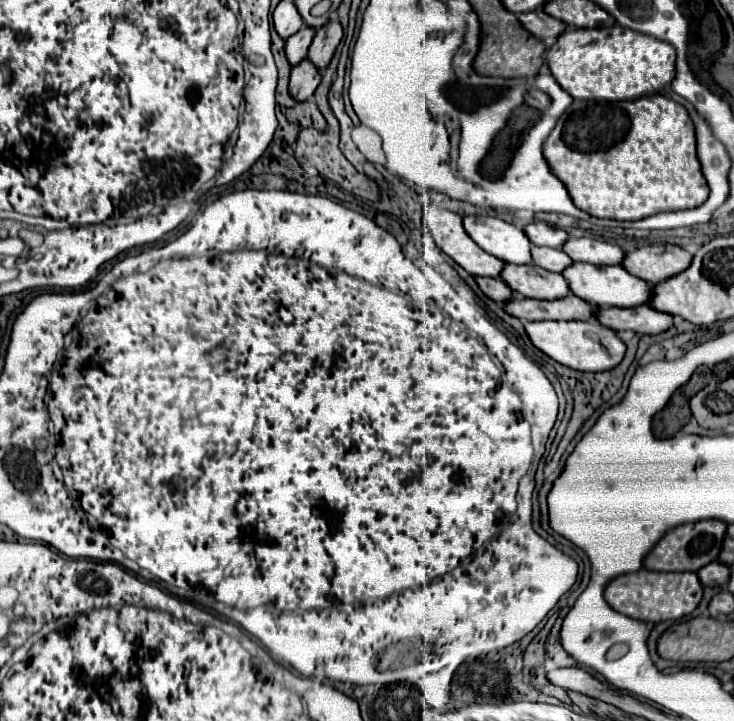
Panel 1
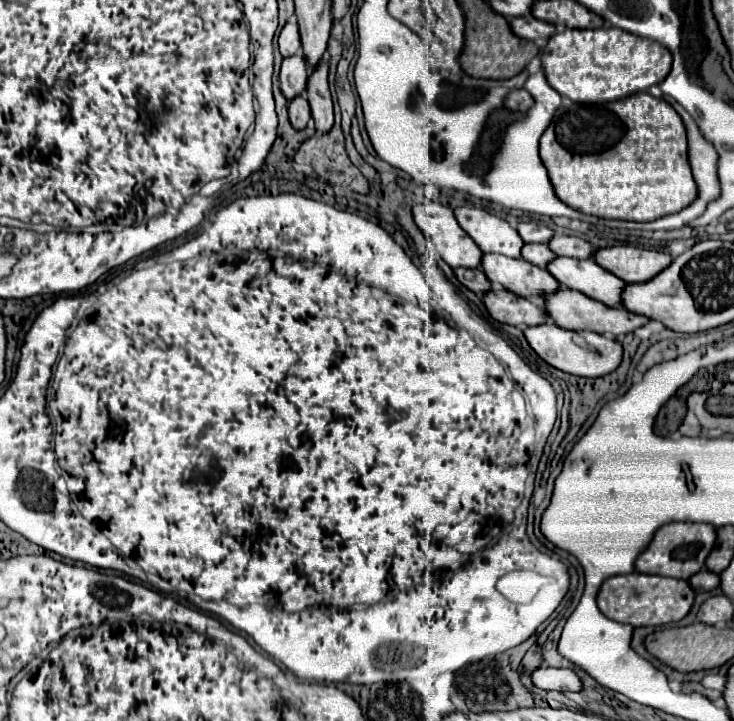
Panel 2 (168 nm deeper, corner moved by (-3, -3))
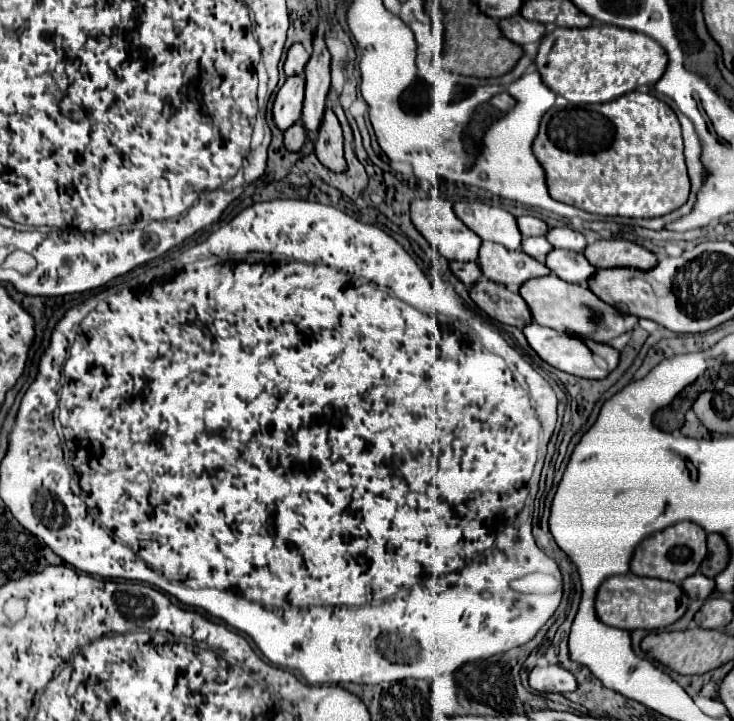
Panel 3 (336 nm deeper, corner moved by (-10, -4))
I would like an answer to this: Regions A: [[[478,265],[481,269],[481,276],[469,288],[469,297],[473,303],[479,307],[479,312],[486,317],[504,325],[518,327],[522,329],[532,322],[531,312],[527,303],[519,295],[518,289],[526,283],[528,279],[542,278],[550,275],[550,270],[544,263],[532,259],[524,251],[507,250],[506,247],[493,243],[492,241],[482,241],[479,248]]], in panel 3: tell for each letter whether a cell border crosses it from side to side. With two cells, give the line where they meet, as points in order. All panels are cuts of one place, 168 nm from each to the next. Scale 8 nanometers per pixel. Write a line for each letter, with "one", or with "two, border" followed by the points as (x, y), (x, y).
A: two, border (482, 275), (484, 274), (491, 281), (498, 282), (517, 292)

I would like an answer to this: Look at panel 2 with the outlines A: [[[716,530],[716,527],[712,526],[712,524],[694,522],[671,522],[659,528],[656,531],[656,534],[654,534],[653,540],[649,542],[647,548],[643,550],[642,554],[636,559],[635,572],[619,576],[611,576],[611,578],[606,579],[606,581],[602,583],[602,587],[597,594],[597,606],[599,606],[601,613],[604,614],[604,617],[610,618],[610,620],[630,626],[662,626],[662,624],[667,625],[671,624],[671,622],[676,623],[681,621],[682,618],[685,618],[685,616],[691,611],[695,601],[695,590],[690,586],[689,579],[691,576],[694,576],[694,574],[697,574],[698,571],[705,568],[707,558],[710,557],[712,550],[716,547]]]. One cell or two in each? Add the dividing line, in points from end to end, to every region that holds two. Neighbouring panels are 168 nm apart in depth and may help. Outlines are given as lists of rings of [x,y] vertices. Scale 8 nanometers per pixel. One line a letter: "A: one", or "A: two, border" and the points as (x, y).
A: two, border (635, 571), (681, 578), (688, 581)

